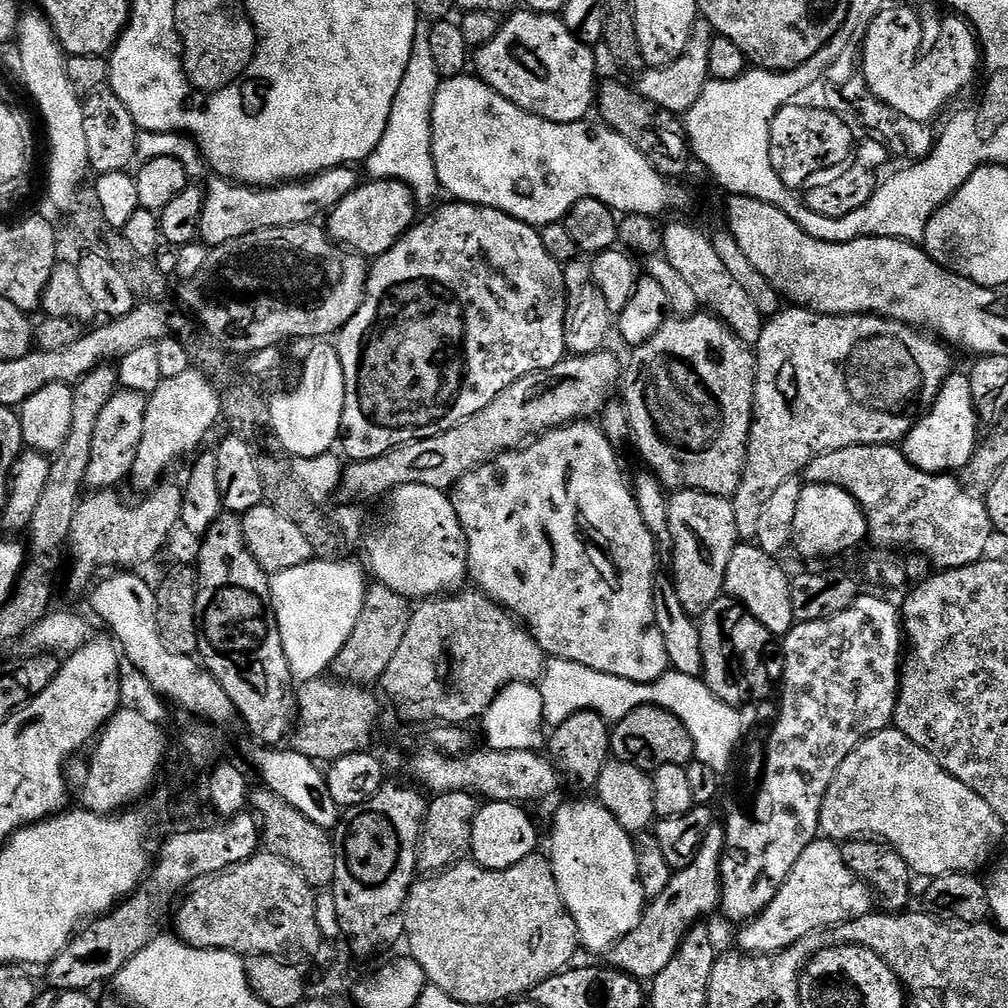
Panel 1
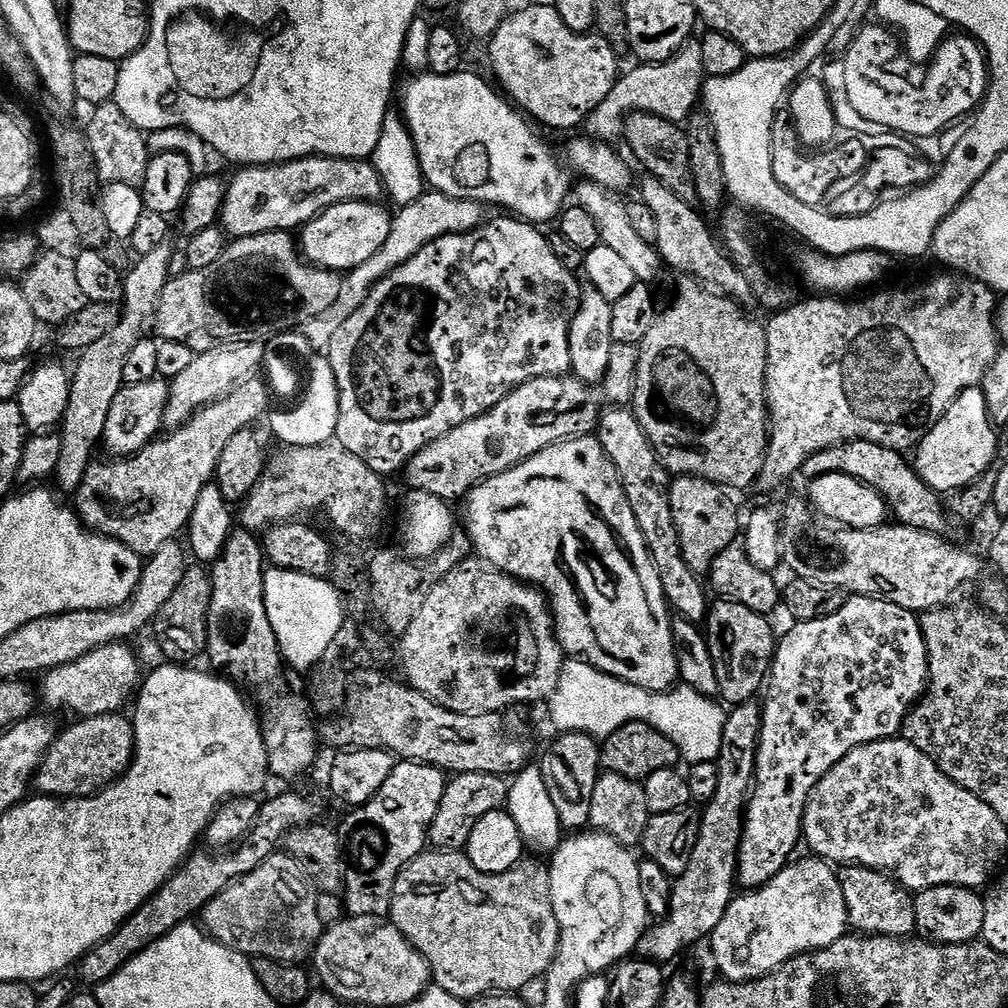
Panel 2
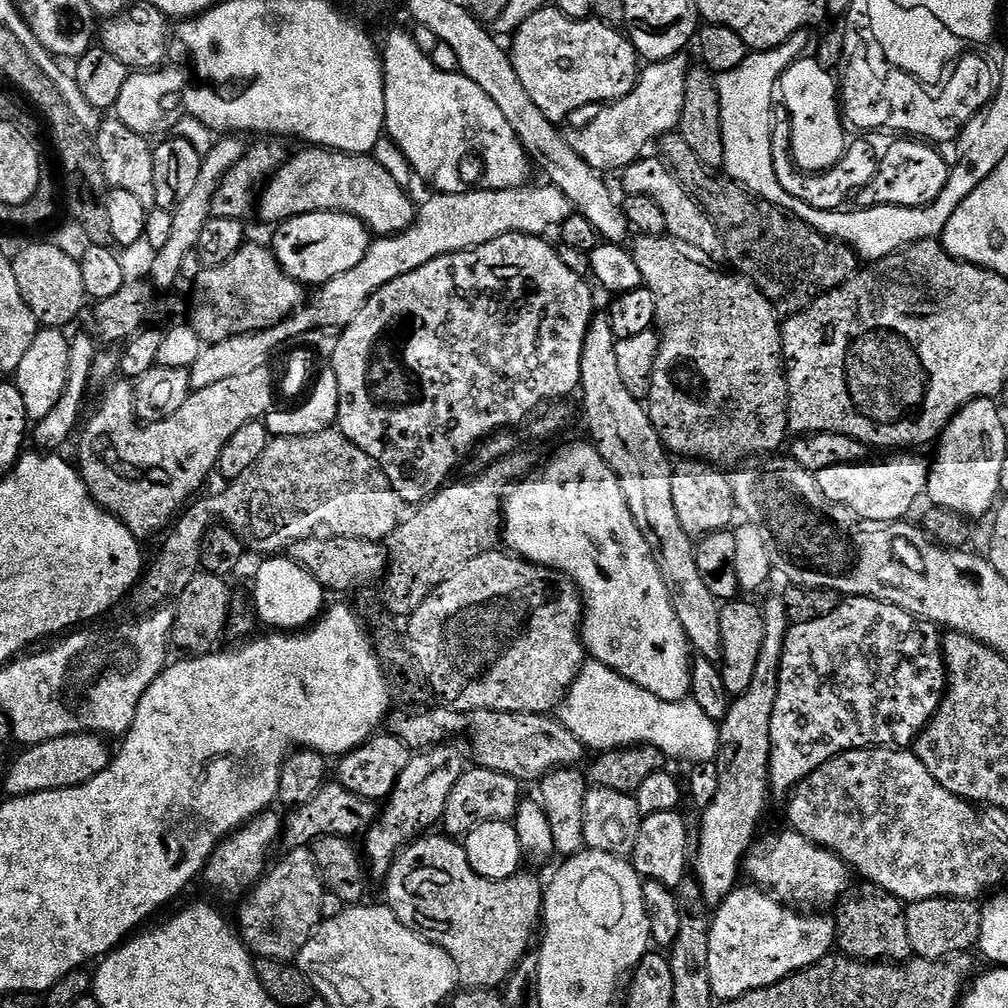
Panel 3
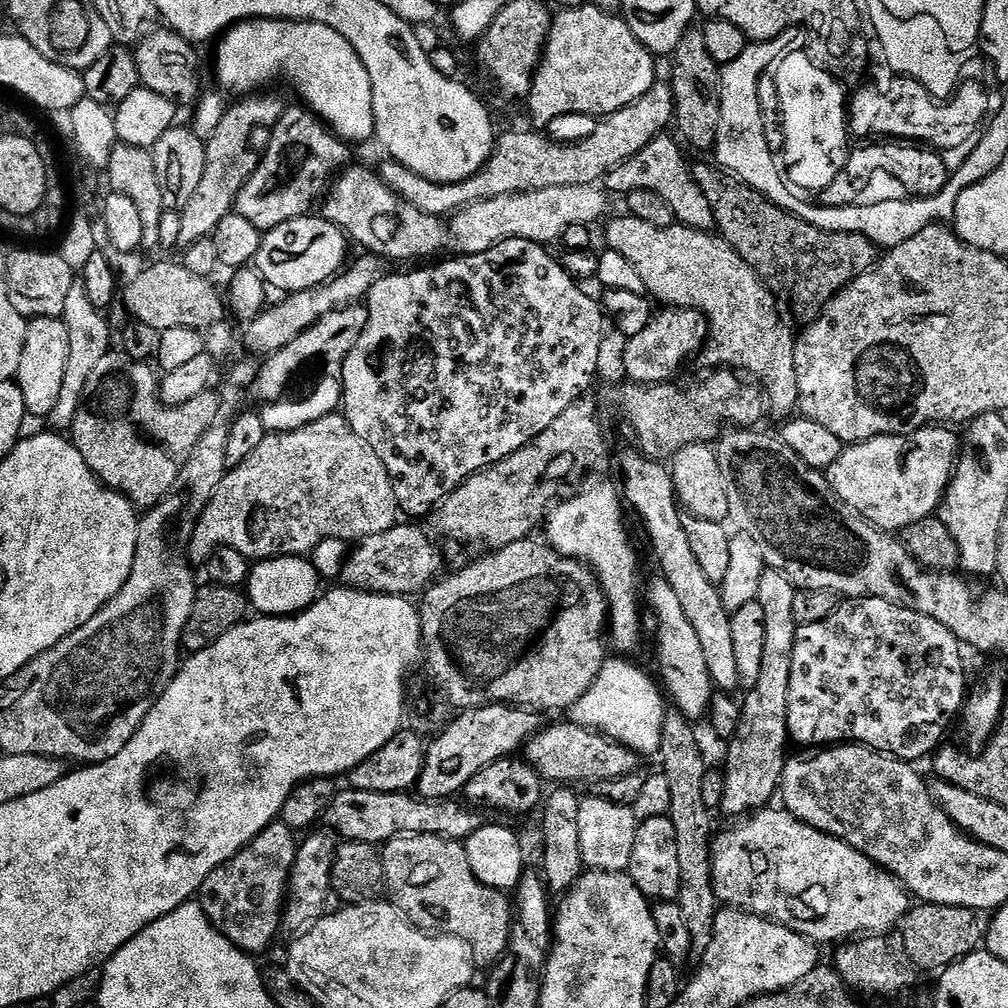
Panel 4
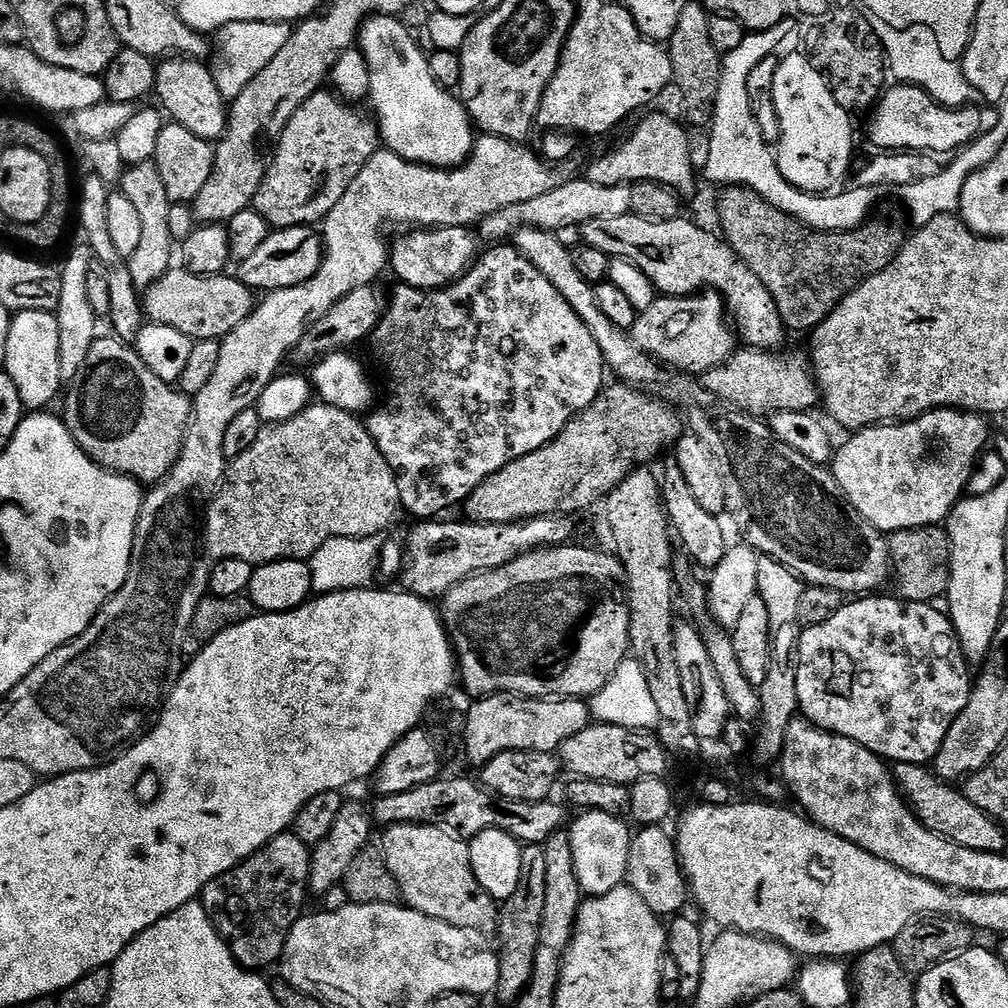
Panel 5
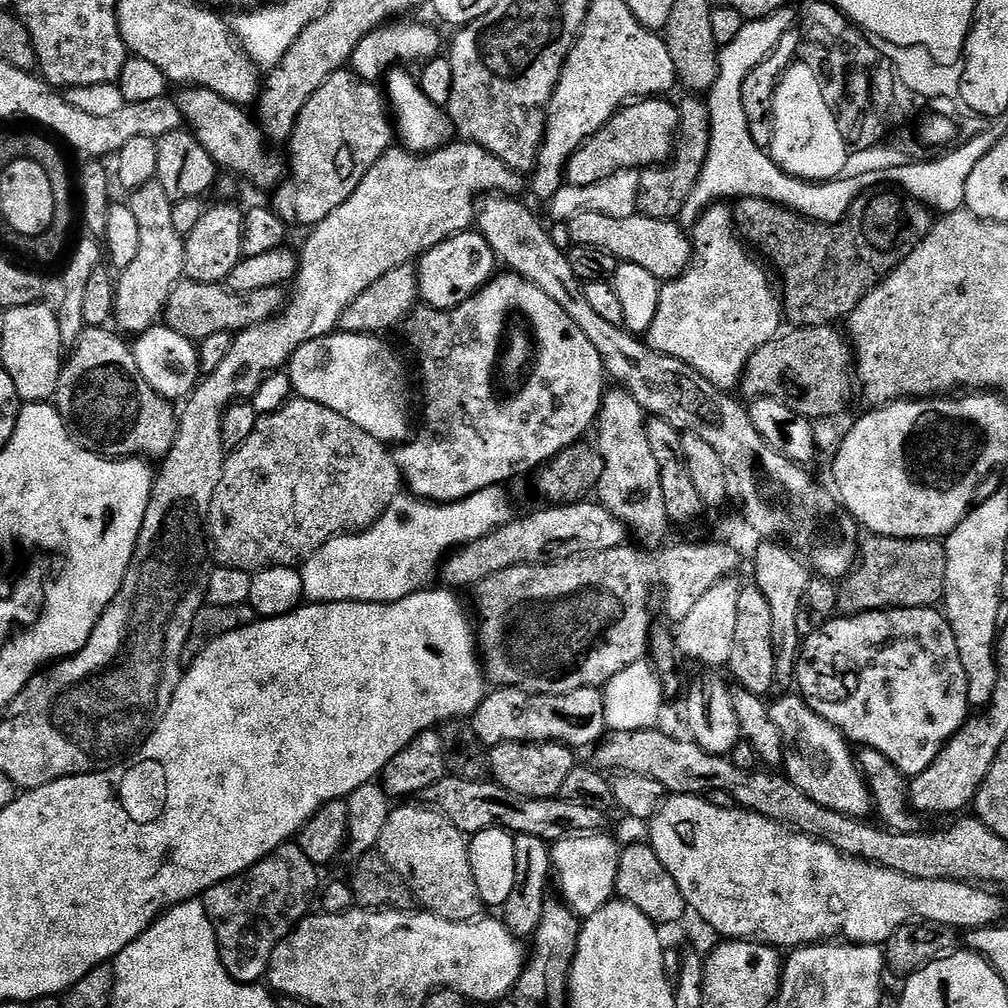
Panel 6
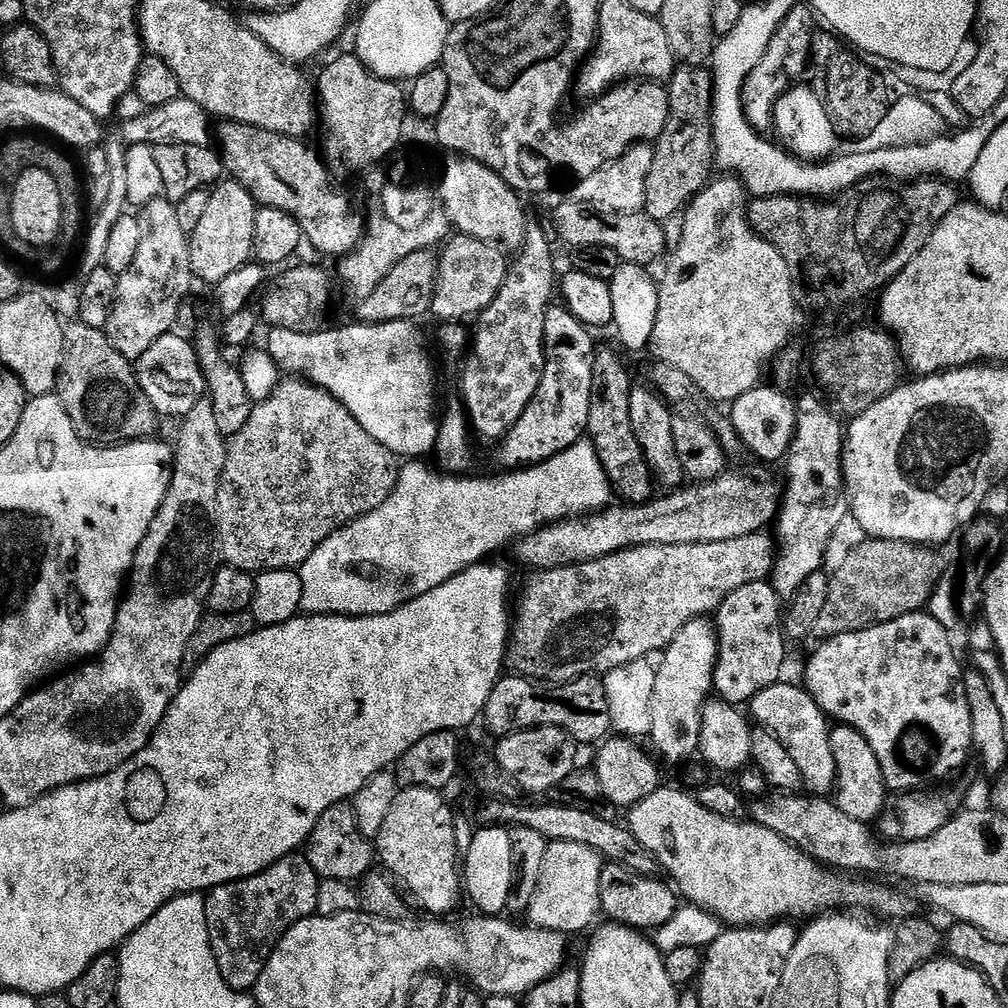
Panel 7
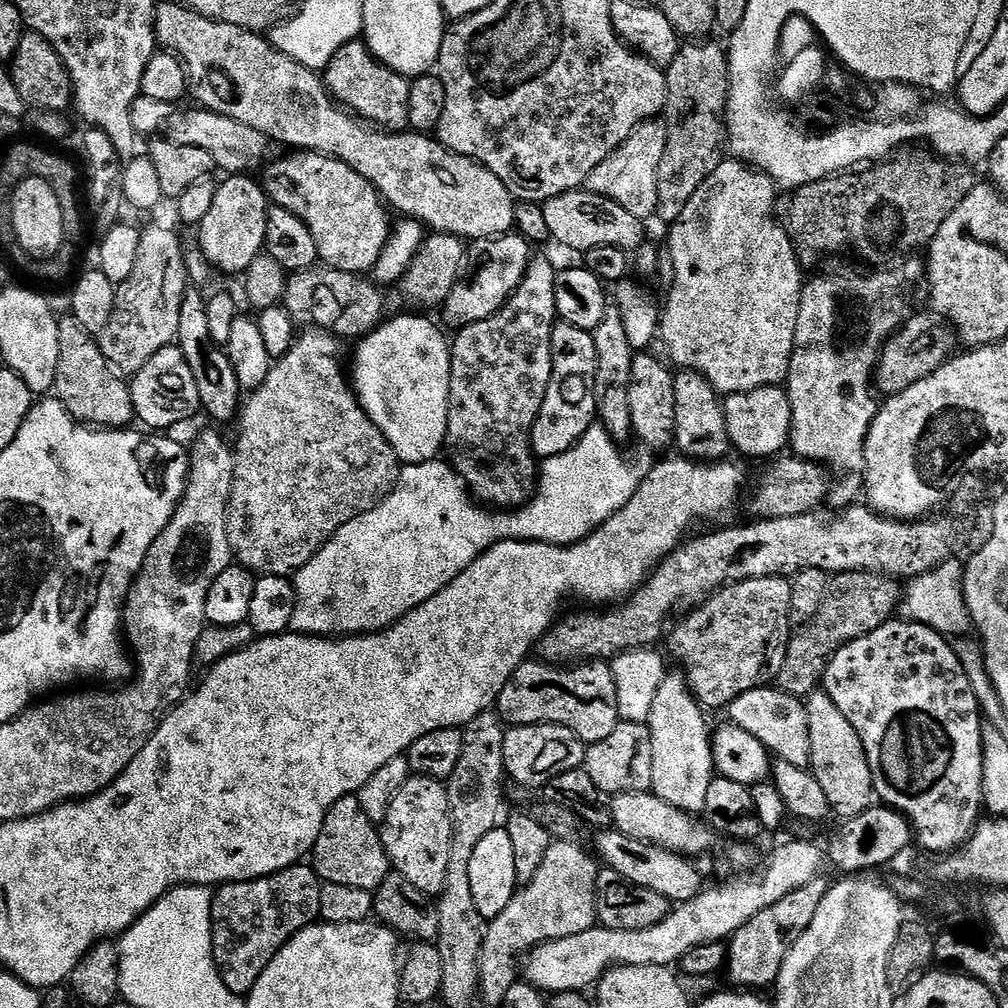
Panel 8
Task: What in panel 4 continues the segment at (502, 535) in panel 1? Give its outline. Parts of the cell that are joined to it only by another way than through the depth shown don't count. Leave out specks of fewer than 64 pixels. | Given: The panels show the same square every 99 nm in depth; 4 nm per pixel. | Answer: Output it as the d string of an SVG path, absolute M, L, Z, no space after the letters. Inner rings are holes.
M592 484L589 488L581 487L580 493L569 495L561 499L549 511L546 517L548 526L547 543L552 549L566 558L576 560L580 564L592 570L592 573L600 581L604 595L608 597L608 618L610 621L610 644L617 648L617 653L632 654L640 644L640 560L632 549L632 540L624 529L624 512L622 496L612 484ZM656 578L652 584L652 608L656 611L656 664L660 667L659 683L667 699L676 703L673 704L675 711L690 721L703 721L714 695L710 670L706 670L706 654L702 654L702 646L698 642L698 634L694 634L694 626L690 626L686 614L682 614L682 606L674 595L674 590L670 590L663 578Z

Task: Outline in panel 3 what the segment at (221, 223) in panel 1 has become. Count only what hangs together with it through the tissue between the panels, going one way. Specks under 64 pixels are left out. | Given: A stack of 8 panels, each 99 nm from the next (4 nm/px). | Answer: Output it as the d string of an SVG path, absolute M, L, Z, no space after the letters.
M308 146L303 150L305 152L300 152L297 156L296 153L291 155L288 160L285 161L284 165L268 179L267 184L264 185L262 191L259 193L258 216L260 212L261 218L264 219L266 223L271 224L271 226L277 226L288 219L298 218L299 215L314 214L315 212L341 212L342 214L352 215L354 218L360 219L368 228L369 232L371 232L371 235L377 238L383 236L396 236L400 232L405 232L405 230L416 221L418 208L415 203L412 205L411 198L404 193L407 192L405 185L394 182L393 176L391 176L371 155L353 156L351 152L334 152L326 148L318 148L315 146Z

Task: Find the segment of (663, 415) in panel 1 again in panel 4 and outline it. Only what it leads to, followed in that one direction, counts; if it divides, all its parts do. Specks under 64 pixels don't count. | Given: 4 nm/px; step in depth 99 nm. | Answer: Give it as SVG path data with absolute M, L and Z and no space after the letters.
M623 215L614 217L612 221L609 219L603 225L607 251L622 254L622 258L638 270L645 293L653 301L661 300L664 303L661 305L668 308L692 308L700 312L707 325L707 339L702 349L707 367L712 370L735 370L755 378L766 397L770 416L779 422L787 421L798 404L794 332L791 332L793 329L786 323L776 299L772 297L772 291L760 281L760 275L719 234L699 228L685 228L675 222L669 228L659 228L650 226L650 222L642 222L642 218Z

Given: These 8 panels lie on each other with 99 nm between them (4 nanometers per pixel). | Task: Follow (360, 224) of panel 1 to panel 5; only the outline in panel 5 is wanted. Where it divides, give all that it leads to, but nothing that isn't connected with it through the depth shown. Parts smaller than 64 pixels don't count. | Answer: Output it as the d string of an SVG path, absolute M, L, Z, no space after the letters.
M304 225L275 229L269 233L268 238L262 242L261 248L253 257L237 265L236 276L247 288L253 290L261 288L261 293L267 294L275 288L289 288L306 282L317 273L323 259L323 237L313 227Z

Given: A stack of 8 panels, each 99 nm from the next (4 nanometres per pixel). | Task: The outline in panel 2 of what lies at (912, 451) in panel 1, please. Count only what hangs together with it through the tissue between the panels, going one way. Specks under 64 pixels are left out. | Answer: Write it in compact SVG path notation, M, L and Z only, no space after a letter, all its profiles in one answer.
M983 387L960 392L950 410L946 410L938 423L928 429L926 438L922 438L914 449L914 467L922 482L941 494L958 492L974 483L983 472L989 471L997 463L995 431L997 429L986 410Z

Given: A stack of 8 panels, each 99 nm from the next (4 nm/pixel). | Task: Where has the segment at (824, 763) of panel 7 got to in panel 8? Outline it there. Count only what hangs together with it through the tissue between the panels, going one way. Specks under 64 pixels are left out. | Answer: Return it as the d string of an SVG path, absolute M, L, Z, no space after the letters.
M775 686L766 688L755 688L746 694L742 694L738 698L734 698L734 702L730 702L726 709L727 719L738 725L742 730L746 730L750 734L754 734L754 738L758 738L758 742L762 742L762 746L766 746L769 753L776 760L785 760L793 766L799 768L808 768L810 765L810 726L806 726L806 710L804 709L805 701L798 696L791 696L785 692L781 692Z

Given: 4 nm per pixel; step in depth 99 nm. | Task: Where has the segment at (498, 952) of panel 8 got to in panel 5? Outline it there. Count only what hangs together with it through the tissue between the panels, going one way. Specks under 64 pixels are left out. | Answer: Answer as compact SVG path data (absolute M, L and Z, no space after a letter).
M581 811L577 816L580 817L573 822L572 828L570 824L567 834L570 851L574 854L574 874L578 874L578 886L588 898L610 894L610 890L621 887L628 879L633 829L614 814Z

